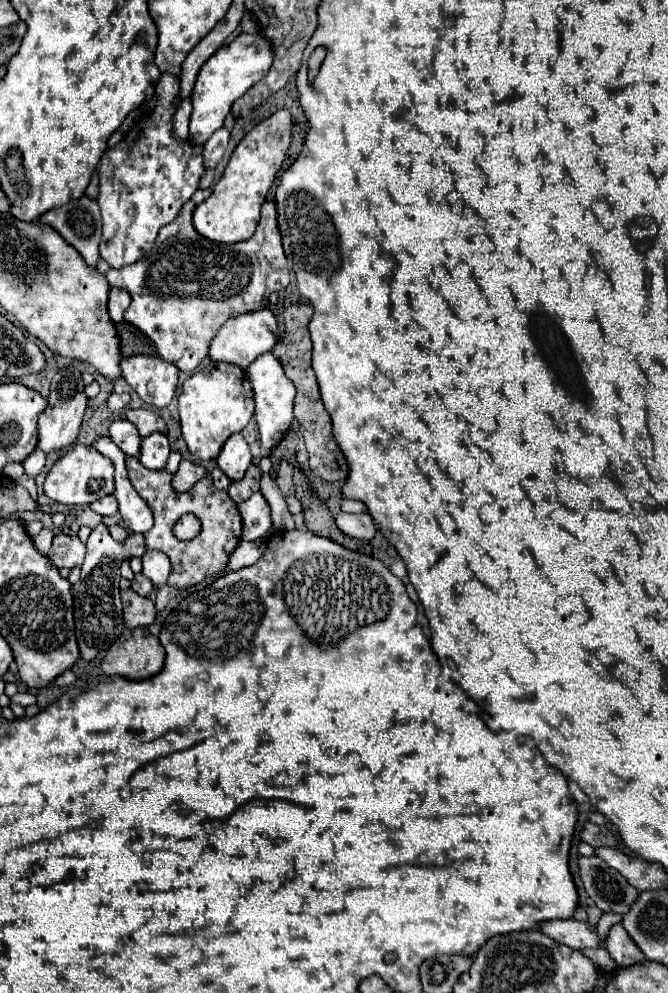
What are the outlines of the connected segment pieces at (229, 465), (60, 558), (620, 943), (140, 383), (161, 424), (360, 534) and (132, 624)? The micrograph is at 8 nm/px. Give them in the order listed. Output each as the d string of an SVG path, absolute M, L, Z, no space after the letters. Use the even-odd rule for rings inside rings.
M232 434L216 458L218 468L230 480L240 480L244 476L244 472L248 470L250 460L252 460L252 454L250 454L250 448L242 434Z
M56 534L52 540L52 548L48 552L50 562L56 568L76 568L84 560L86 546L78 536L68 536L68 534Z
M614 924L610 928L610 934L606 938L606 944L608 952L612 954L612 958L616 960L618 966L626 968L626 966L634 966L634 964L640 964L640 962L646 962L648 958L636 948L636 942L628 936L628 932L624 930L622 924Z
M130 356L120 362L122 378L136 390L136 394L150 406L166 408L176 390L178 368L160 356Z
M142 408L126 410L124 418L130 420L138 428L142 438L150 436L152 432L166 432L166 422L156 412L152 412L152 410L142 410Z
M340 512L336 516L336 524L344 534L348 534L352 538L358 538L358 540L372 540L374 534L376 534L374 520L368 512L362 512L362 514Z
M120 580L120 592L122 592L122 604L124 604L124 624L128 628L140 628L150 626L156 620L156 608L150 598L138 596L128 580Z

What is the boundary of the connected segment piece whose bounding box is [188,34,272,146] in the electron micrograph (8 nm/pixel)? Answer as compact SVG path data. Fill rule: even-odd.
M240 34L232 44L218 48L218 52L214 52L200 68L198 76L196 76L196 84L192 90L192 114L190 114L190 134L188 134L188 142L194 146L204 146L206 140L224 124L224 118L230 114L232 102L238 100L252 84L256 84L258 80L262 80L268 70L272 66L272 50L268 46L268 42L260 36L260 34Z

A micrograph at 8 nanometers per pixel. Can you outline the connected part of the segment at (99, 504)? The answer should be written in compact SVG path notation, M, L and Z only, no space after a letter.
M110 494L110 496L104 496L104 498L96 500L96 502L92 502L90 508L92 508L94 512L102 514L102 516L112 516L112 514L118 512L118 504L116 504L116 498L114 498L112 494Z

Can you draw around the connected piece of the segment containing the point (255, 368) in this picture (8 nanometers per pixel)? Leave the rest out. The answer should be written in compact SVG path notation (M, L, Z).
M266 352L262 356L258 356L254 360L254 364L250 364L250 368L246 368L246 376L252 384L252 392L254 392L254 402L256 402L256 410L254 410L254 418L258 422L258 434L260 434L260 442L266 450L272 450L284 436L286 430L290 430L292 422L294 422L294 396L296 396L296 388L294 384L288 380L288 376L284 374L282 364L276 360L276 356L272 352Z

